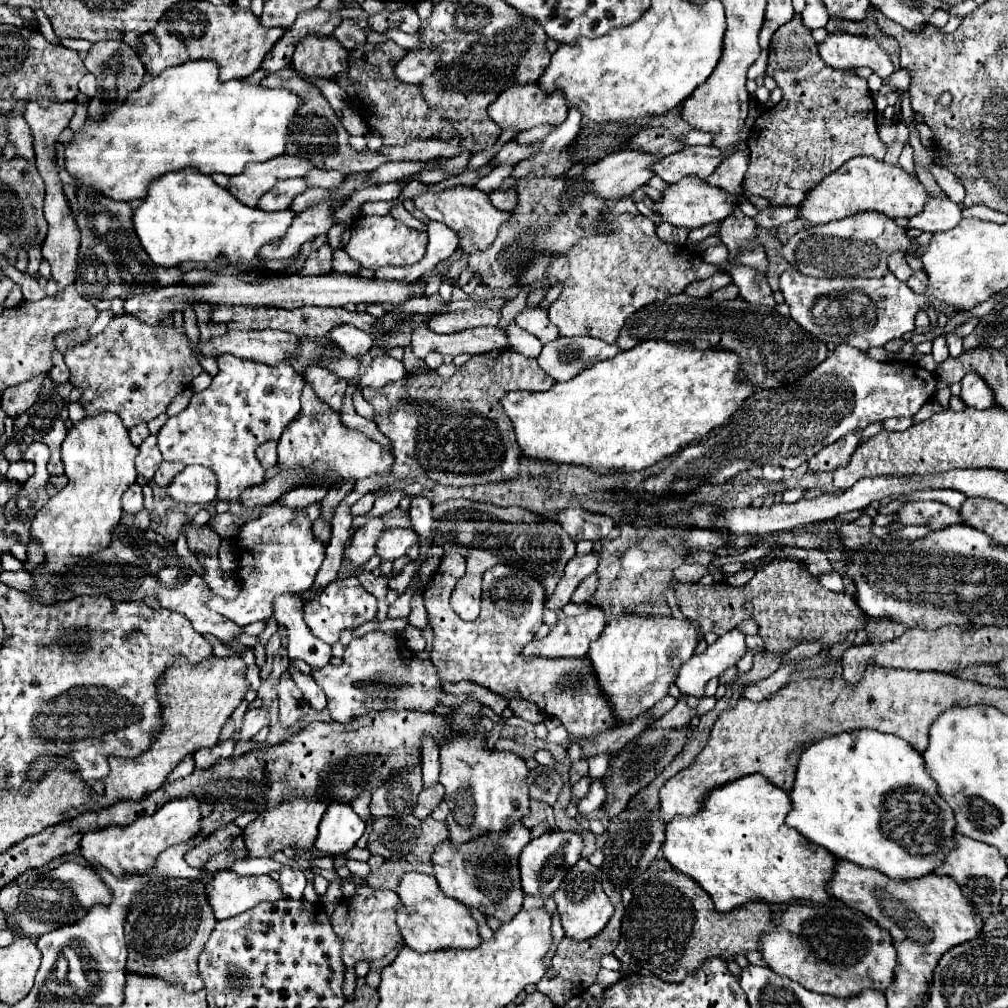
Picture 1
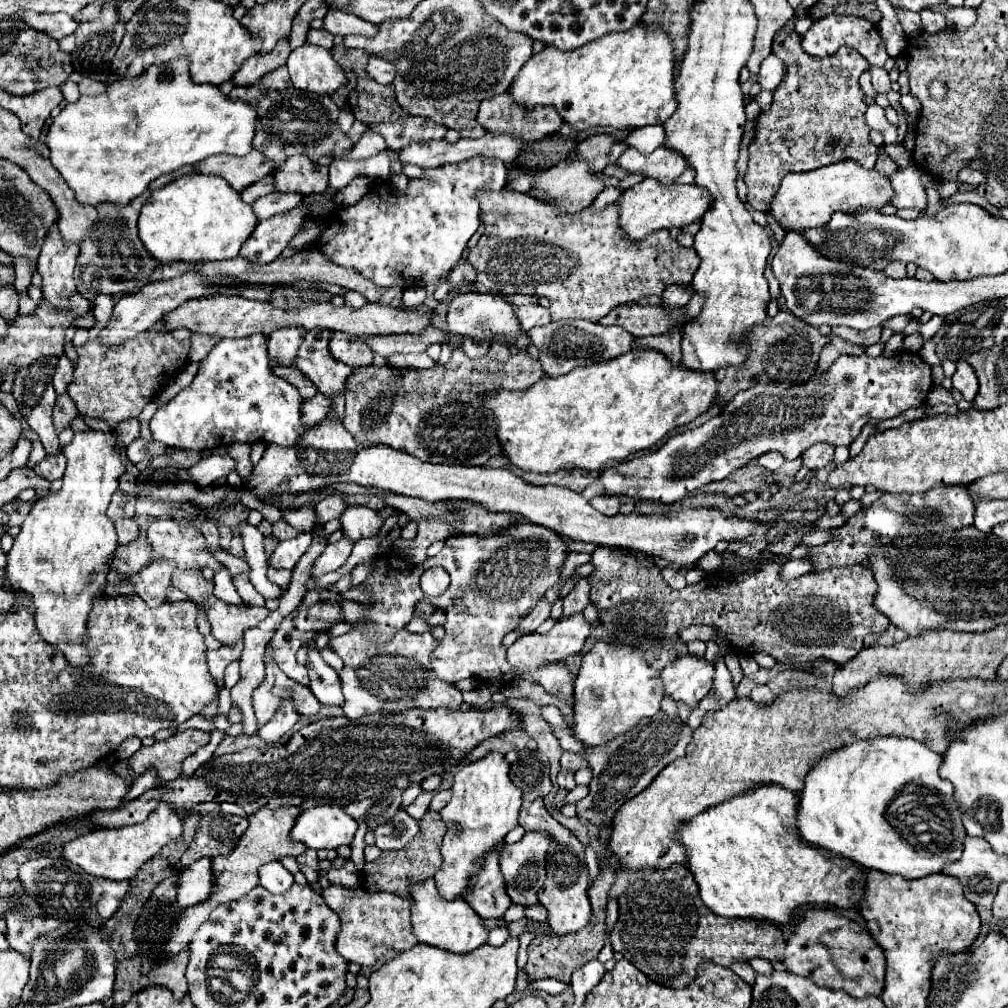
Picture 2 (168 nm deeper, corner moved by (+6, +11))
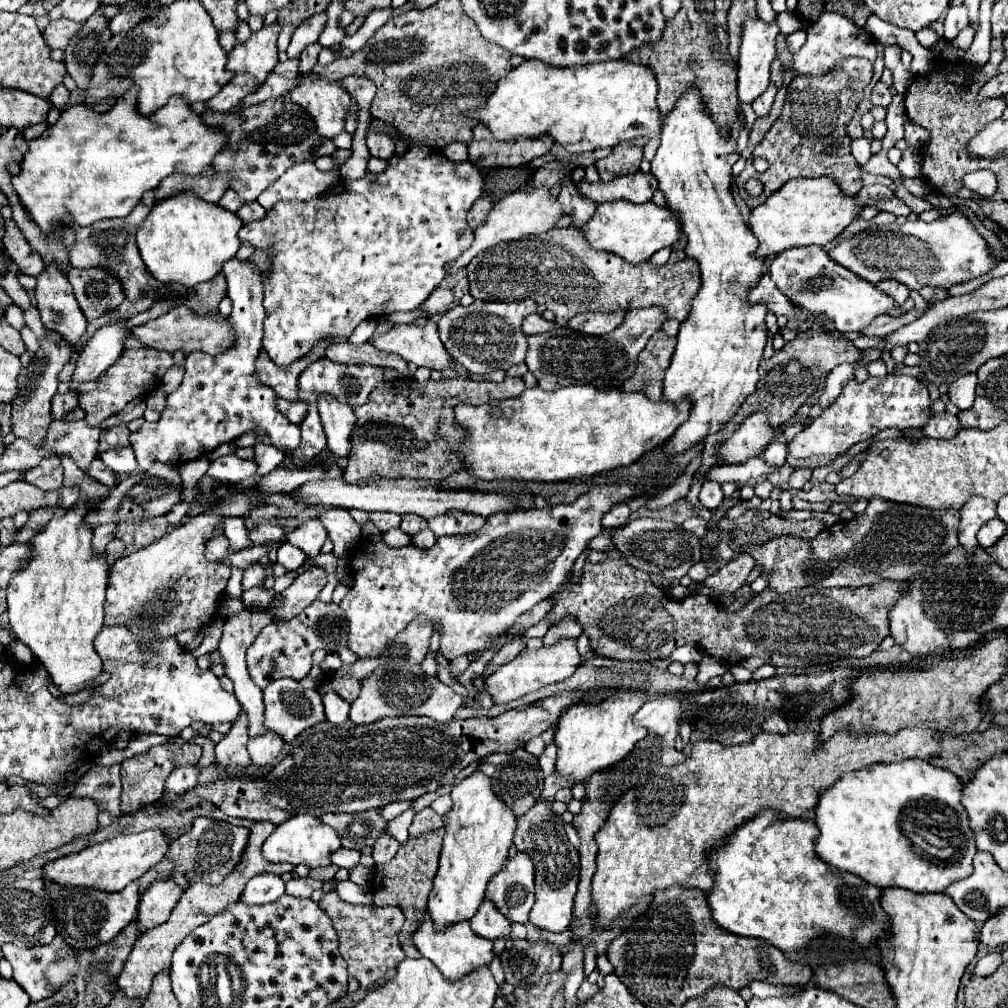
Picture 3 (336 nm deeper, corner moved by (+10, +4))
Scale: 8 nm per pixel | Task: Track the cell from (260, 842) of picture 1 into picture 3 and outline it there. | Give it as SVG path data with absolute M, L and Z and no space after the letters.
M256 822L250 830L250 840L248 840L248 848L244 850L244 856L242 856L242 862L238 864L238 868L228 874L228 878L224 880L224 884L220 886L210 886L210 884L204 884L204 882L196 882L192 884L188 890L184 890L180 902L176 904L176 908L172 910L170 918L148 930L144 936L140 936L130 952L130 956L126 958L124 962L124 968L122 972L118 974L116 978L116 984L118 984L118 990L122 990L128 998L138 998L142 1000L144 996L148 996L150 992L150 986L152 986L152 980L156 974L164 972L170 968L170 962L172 962L172 952L176 950L176 946L192 932L196 930L198 926L206 924L212 916L220 914L222 910L226 910L232 902L238 902L240 900L240 894L246 886L246 882L258 874L274 874L274 876L280 876L284 872L292 872L294 866L292 864L272 864L272 862L266 862L262 856L260 856L260 848L262 848L262 842L268 838L268 834L272 834L276 826L272 822Z

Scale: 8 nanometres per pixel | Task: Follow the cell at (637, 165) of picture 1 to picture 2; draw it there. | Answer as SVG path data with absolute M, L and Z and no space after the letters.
M566 159L564 163L558 163L556 167L550 167L548 171L540 171L536 175L534 189L532 189L530 195L534 195L540 201L552 203L552 205L560 207L566 213L574 213L574 211L580 211L580 209L592 205L596 195L604 189L606 179L608 177L604 173L590 171L588 161L584 161L584 159Z

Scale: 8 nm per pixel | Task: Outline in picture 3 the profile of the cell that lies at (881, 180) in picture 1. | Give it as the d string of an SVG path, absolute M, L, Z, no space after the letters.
M796 178L788 180L780 190L750 212L748 228L758 238L756 254L760 258L774 258L776 254L794 246L826 246L832 242L862 210L856 198L840 194L842 190L832 178Z

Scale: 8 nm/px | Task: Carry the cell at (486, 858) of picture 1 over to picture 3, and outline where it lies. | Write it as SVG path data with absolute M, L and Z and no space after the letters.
M484 900L476 912L476 916L470 920L472 930L488 940L498 940L498 938L512 938L512 924L508 918L504 918L496 906L492 906L490 900Z

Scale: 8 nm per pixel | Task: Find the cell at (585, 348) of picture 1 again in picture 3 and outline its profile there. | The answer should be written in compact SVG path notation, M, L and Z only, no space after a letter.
M654 306L628 310L624 322L604 336L588 336L568 328L528 336L530 348L526 354L526 366L534 374L542 390L556 390L572 384L590 384L594 388L620 388L634 374L638 354L644 350L648 338L662 328L664 320L664 310Z

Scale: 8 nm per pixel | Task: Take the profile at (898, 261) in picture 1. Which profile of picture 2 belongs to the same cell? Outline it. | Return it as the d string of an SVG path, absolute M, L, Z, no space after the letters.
M892 261L892 263L888 263L888 265L886 265L884 273L886 273L888 277L896 277L896 279L906 277L906 265L904 265L904 263L900 263L900 261Z

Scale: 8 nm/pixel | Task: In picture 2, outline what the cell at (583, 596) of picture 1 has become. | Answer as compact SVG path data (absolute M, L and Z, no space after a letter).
M580 577L578 583L574 585L574 589L564 597L564 613L562 613L562 617L584 611L584 607L590 601L588 597L590 597L590 577Z

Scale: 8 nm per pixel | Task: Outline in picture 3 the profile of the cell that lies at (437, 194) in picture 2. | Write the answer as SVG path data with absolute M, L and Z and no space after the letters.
M410 146L402 156L392 156L388 160L388 168L380 174L372 174L366 172L364 178L360 180L350 180L350 178L340 178L338 182L342 184L342 190L338 194L328 194L328 190L324 194L320 194L320 198L310 198L308 202L296 202L296 200L284 200L278 202L272 210L268 210L268 214L258 220L258 222L250 222L244 224L240 228L240 242L250 242L256 250L264 250L272 256L270 262L270 276L264 278L264 310L266 310L266 318L264 318L264 338L262 338L262 348L268 352L270 360L278 366L290 366L292 362L296 362L298 358L306 356L312 346L328 336L338 336L338 338L348 338L352 334L352 330L368 318L376 318L376 316L386 316L392 312L408 312L408 310L416 310L428 296L432 290L438 288L438 284L444 280L446 270L444 264L452 258L458 258L472 242L472 228L466 224L466 212L472 208L474 200L478 200L484 192L484 178L480 174L480 170L470 164L470 162L460 162L454 164L450 162L442 152L434 152L432 148L426 146Z

